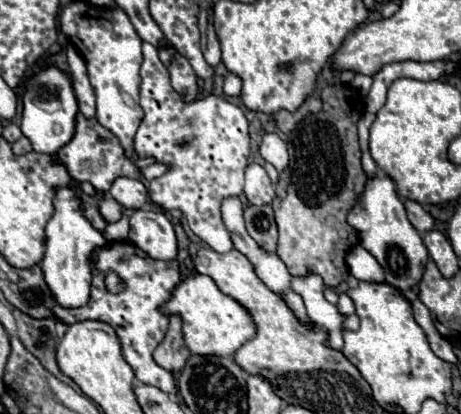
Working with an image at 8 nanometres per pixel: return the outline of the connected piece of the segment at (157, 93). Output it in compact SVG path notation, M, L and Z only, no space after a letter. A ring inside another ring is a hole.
M143 42L142 52L140 106L144 110L144 118L134 136L134 150L138 158L154 158L170 168L148 184L150 200L164 210L178 208L198 238L216 252L230 252L234 244L224 226L220 206L224 198L242 194L244 162L248 166L250 158L249 121L236 104L216 94L206 94L186 102L172 88L168 70L158 60L156 48ZM196 172L206 172L208 178L200 178ZM184 186L192 188L184 190ZM210 186L224 186L224 194L220 196L218 188L212 190Z

